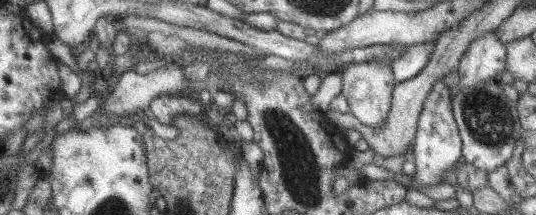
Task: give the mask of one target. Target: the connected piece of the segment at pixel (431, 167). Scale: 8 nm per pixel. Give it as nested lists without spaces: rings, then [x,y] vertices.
[[[442,78],[434,83],[432,93],[428,96],[425,108],[420,115],[419,129],[411,151],[414,153],[416,188],[421,186],[436,185],[442,183],[445,172],[456,167],[461,161],[460,135],[451,112],[451,92]]]

